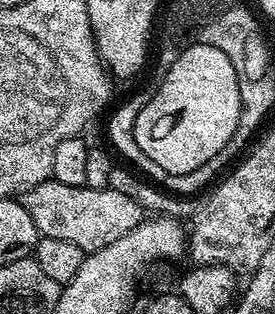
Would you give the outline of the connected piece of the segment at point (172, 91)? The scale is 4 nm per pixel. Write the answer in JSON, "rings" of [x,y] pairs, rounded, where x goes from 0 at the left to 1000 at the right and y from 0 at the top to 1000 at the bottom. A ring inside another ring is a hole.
{"rings":[[[698,140],[647,172],[647,191],[593,226],[571,293],[516,325],[516,357],[491,382],[484,427],[535,500],[549,500],[604,557],[698,561],[698,545],[760,532],[869,398],[876,334],[862,210],[811,169],[811,156],[753,140]]]}

